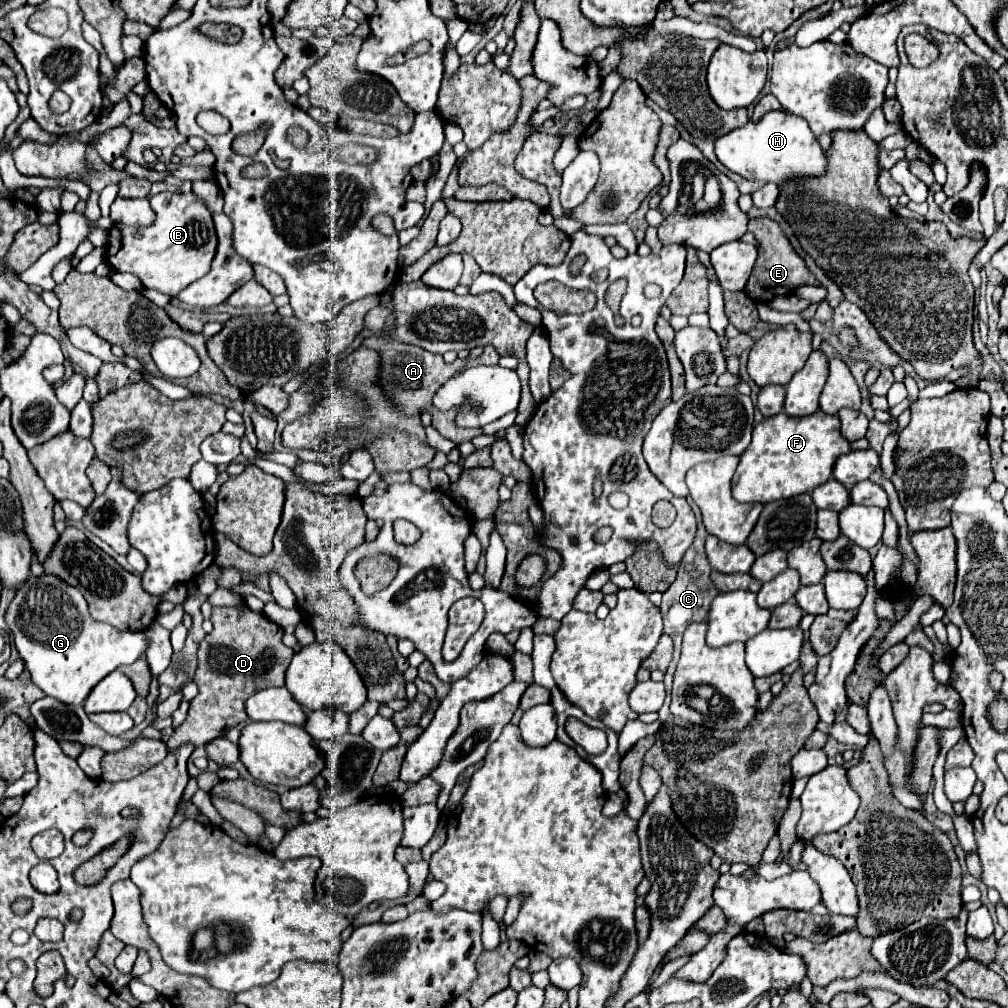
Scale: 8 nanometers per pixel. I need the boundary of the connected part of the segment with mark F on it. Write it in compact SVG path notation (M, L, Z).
M815 411L807 417L779 413L763 419L753 429L753 441L741 455L733 477L733 497L741 503L771 503L779 499L811 493L829 481L835 461L851 451L851 443L841 435L837 415Z

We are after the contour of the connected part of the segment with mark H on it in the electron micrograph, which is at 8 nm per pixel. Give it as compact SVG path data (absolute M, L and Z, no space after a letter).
M785 109L769 111L759 121L749 119L743 127L719 137L715 141L715 155L729 171L749 181L775 183L779 187L797 177L823 177L827 173L825 151L807 121Z

